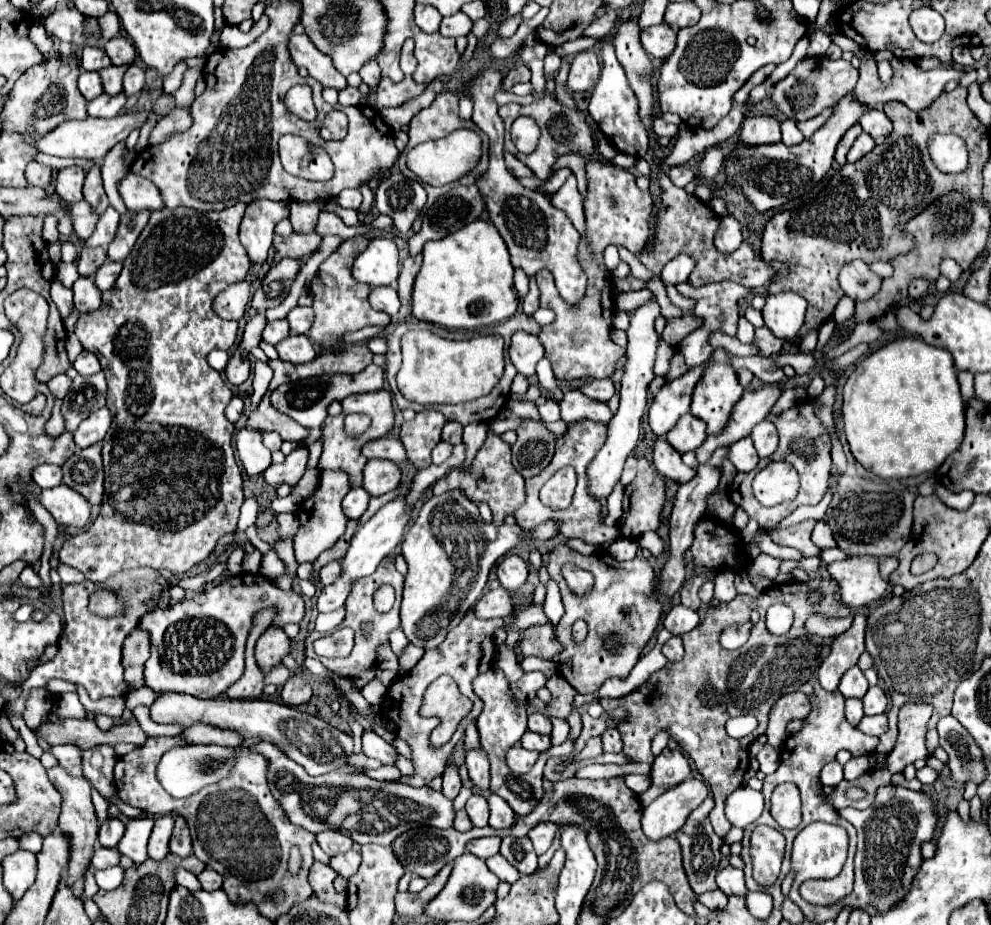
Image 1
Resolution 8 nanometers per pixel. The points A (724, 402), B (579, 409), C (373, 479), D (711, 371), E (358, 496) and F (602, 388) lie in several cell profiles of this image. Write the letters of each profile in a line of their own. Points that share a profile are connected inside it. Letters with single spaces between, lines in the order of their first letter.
A D
B
C
E
F

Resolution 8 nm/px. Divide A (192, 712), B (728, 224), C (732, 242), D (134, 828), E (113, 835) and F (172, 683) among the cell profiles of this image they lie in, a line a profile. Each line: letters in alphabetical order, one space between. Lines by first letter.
A
B C
D
E
F

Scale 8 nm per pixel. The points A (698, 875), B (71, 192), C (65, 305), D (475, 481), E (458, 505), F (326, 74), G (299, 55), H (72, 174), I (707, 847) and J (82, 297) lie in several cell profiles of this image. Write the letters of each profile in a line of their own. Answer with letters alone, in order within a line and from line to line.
A I
B H
C
D
E
F G
J

